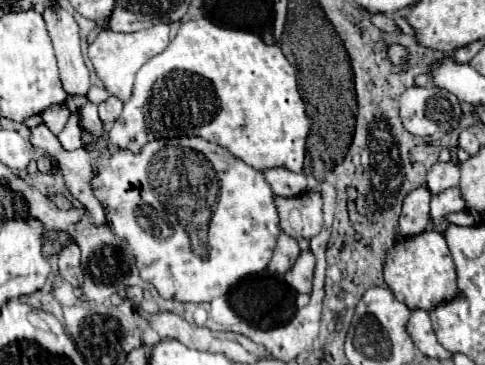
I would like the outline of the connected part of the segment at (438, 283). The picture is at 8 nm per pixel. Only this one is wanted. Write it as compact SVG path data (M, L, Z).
M424 230L416 236L398 238L384 258L384 280L394 296L412 310L432 310L436 304L454 298L456 272L444 236L436 230Z

